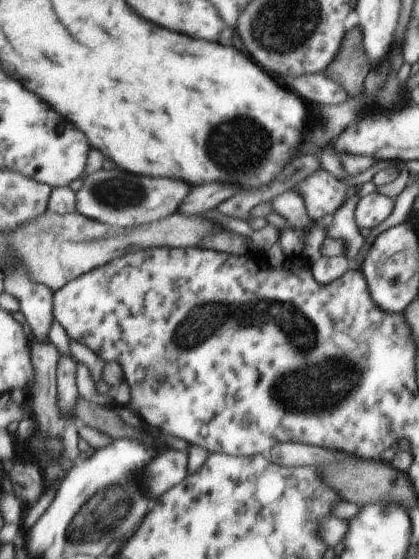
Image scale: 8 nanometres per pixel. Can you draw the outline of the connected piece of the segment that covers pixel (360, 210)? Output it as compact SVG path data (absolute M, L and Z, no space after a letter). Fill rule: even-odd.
M377 193L363 196L357 202L354 212L358 228L374 230L394 212L395 204L394 200Z

